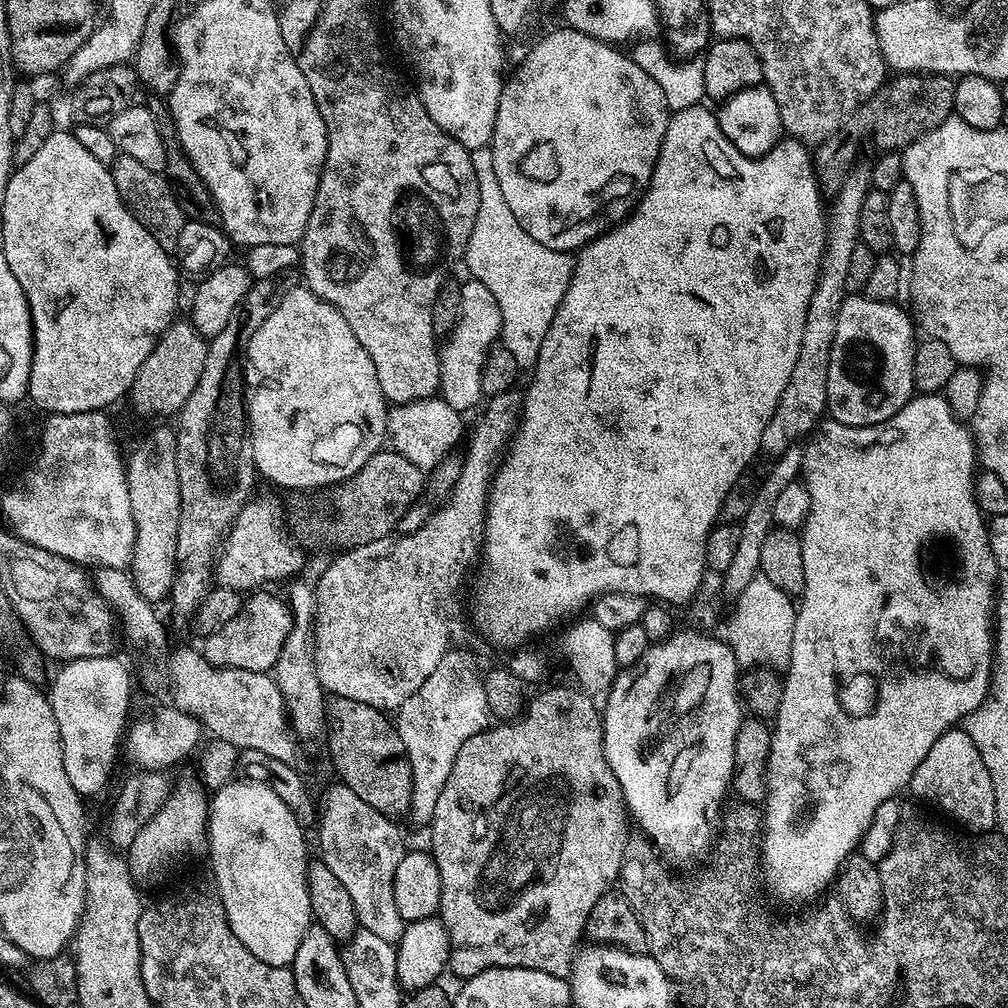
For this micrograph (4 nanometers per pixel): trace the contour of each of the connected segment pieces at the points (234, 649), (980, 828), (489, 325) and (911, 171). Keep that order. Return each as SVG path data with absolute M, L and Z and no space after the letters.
M260 590L243 601L238 615L230 618L226 626L203 637L202 655L213 668L237 668L271 673L291 628L292 617L287 603L281 597L279 600L278 597L267 596L264 590Z
M963 730L943 732L938 742L930 746L930 754L926 754L926 758L918 762L918 770L914 770L910 792L917 796L913 796L917 801L941 808L950 819L961 824L957 824L961 829L969 833L988 834L997 827L994 786L990 782L986 762L982 762L978 746L970 742Z
M471 278L465 281L460 284L462 302L458 326L454 326L454 330L439 349L440 386L438 389L442 399L462 414L468 414L479 400L479 404L481 403L482 366L492 345L499 341L502 326L502 314L498 310L498 302L494 302L494 294L490 294L490 290L482 286L482 282Z
M958 115L949 116L946 122L942 122L936 128L931 128L929 132L919 136L914 143L909 144L903 149L904 157L904 180L908 181L913 187L914 195L918 202L918 214L921 218L921 224L932 224L934 216L946 216L947 210L945 207L946 182L949 181L948 173L953 173L964 169L967 164L970 164L972 156L978 158L990 158L988 150L986 150L986 130L978 130L974 126L966 126L966 122L962 122L962 118Z

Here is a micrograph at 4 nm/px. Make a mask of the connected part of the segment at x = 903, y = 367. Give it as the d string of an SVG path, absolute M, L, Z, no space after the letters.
M863 294L849 295L842 302L842 306L838 310L838 327L834 330L834 346L830 350L829 381L826 382L826 394L828 395L826 412L831 419L842 422L846 426L874 426L886 422L894 414L898 414L898 410L902 410L902 406L906 406L912 399L914 395L912 375L914 374L914 354L918 335L916 336L915 330L912 329L911 318L898 305L899 303L896 302L878 302Z

